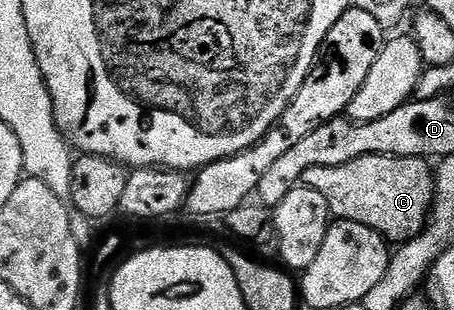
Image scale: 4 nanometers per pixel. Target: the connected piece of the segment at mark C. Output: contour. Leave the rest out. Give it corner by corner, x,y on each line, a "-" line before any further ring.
370,155
354,159
350,163
342,163
338,167
310,167
302,184
322,194
328,204
328,212
333,218
362,223
365,227
378,231
389,243
403,243
420,236
433,212
432,197
437,196
433,166
423,157

